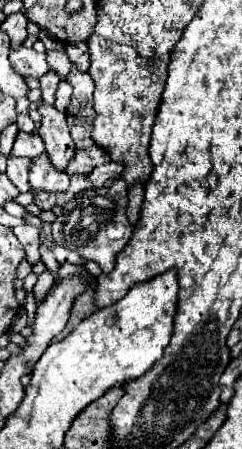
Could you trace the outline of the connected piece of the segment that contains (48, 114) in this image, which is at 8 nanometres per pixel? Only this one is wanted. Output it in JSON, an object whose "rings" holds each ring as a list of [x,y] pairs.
{"rings":[[[41,104],[39,114],[43,116],[39,136],[45,142],[47,156],[51,158],[51,164],[57,170],[65,170],[67,164],[75,156],[75,144],[69,136],[69,126],[65,120],[65,114],[55,110],[55,106],[49,106],[49,104]]]}

